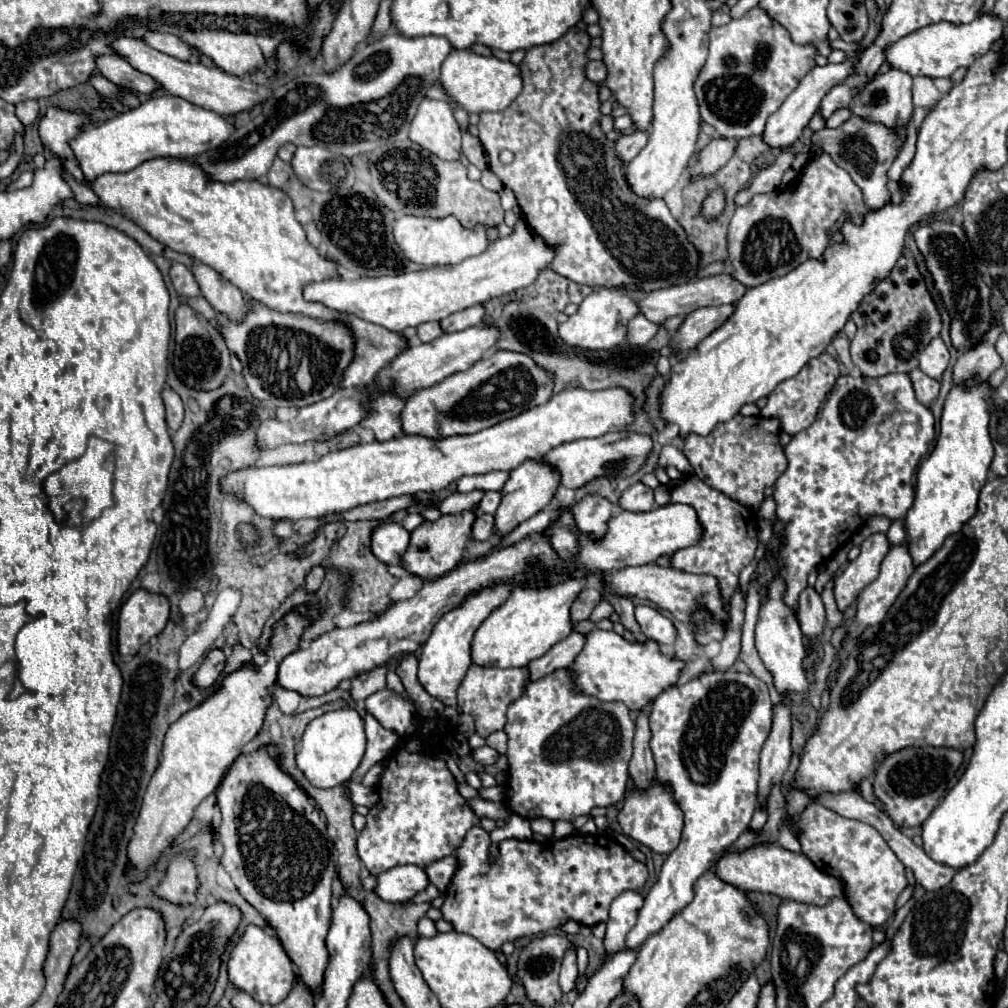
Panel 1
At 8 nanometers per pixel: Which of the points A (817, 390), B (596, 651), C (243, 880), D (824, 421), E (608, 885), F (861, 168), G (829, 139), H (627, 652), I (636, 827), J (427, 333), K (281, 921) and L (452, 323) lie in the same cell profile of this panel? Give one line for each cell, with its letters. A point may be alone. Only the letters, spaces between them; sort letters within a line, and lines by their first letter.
A
B H
C K
D
E
F G
I
J
L

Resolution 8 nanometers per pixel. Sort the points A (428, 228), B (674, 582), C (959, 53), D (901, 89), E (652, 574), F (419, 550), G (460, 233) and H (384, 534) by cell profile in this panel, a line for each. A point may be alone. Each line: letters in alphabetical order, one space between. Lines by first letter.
A G
B E
C
D
F
H

